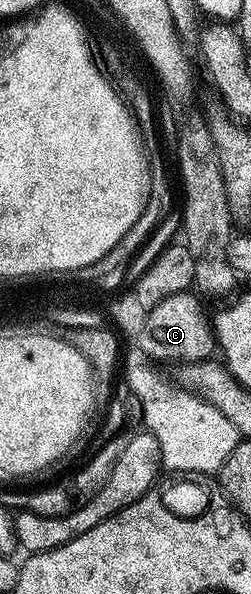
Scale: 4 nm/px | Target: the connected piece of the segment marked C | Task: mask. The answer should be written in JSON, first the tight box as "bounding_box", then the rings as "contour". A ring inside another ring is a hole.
{"bounding_box":[138,290,217,364],"contour":[[[183,290],[174,296],[166,296],[162,304],[158,304],[154,309],[147,311],[143,315],[143,326],[138,333],[140,339],[140,350],[148,358],[157,358],[160,362],[193,362],[199,364],[209,361],[217,349],[216,336],[213,323],[210,321],[210,314],[204,311],[204,306],[195,298],[195,293]]]}

